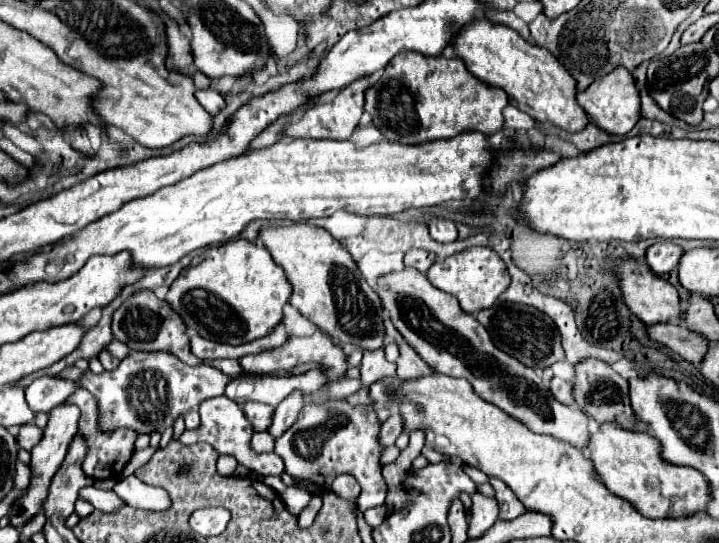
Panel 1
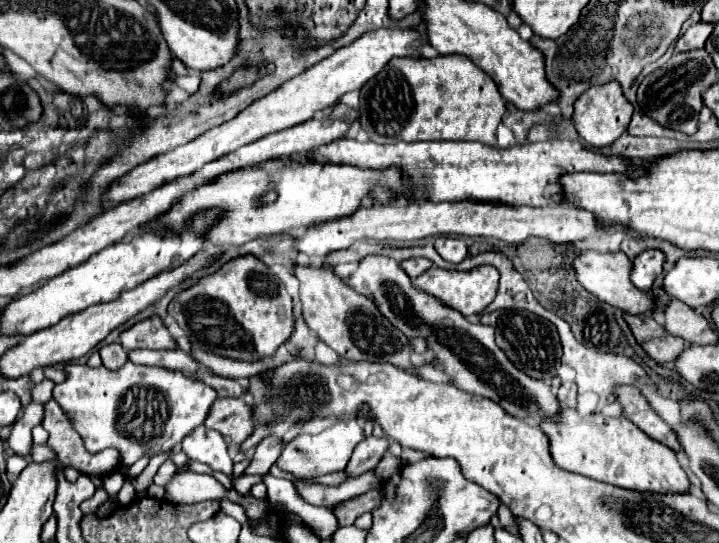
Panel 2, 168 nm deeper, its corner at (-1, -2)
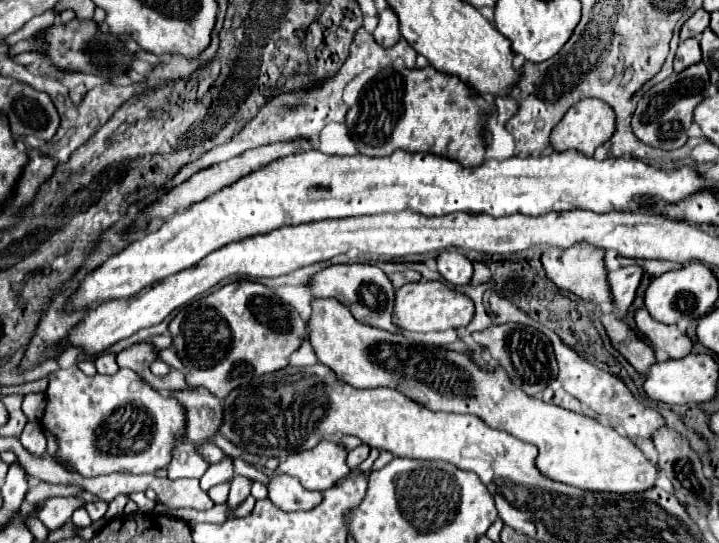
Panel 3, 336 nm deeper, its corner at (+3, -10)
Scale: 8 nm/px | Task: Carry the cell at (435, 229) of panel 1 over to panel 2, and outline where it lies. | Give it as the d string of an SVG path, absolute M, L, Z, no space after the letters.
M436 236L434 248L436 248L436 252L438 252L444 260L448 260L448 262L452 262L452 264L458 264L458 262L464 260L466 254L468 254L468 244L466 244L466 240L464 240L464 238L456 238L456 236Z

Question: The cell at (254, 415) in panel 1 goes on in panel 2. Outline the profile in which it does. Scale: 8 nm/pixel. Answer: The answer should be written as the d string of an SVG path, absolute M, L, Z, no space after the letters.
M218 398L204 424L226 436L230 444L240 444L254 432L254 420L252 406L248 406L242 398Z

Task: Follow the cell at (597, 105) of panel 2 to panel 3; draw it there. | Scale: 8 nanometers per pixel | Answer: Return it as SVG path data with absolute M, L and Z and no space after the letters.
M588 98L588 100L580 100L578 104L574 104L566 116L562 116L562 120L556 124L556 128L550 134L550 146L556 152L566 152L566 150L578 150L584 156L592 158L596 148L606 144L616 128L616 116L612 112L612 108L608 104L604 104L602 100L596 98Z

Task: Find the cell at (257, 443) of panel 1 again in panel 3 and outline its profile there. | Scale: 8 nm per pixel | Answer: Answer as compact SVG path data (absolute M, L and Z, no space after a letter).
M230 484L214 486L214 488L208 490L208 496L212 496L212 502L214 502L214 504L224 504L226 498L228 498L228 490L230 490Z

